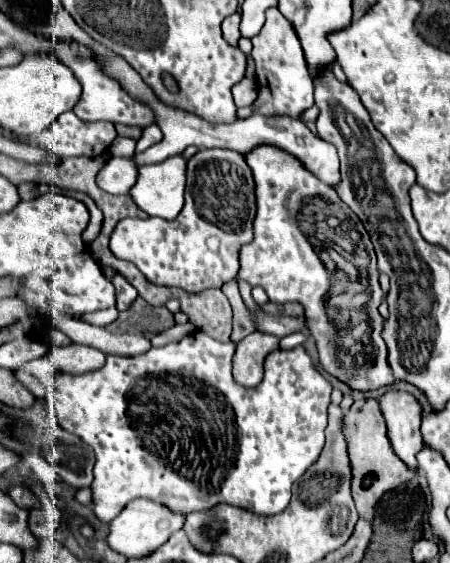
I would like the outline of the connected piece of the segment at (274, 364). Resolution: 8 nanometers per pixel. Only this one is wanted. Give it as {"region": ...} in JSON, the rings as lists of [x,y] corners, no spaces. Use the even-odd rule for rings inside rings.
{"region":[[[195,331],[191,335],[187,335],[185,339],[177,341],[177,343],[169,343],[165,347],[151,347],[147,353],[143,355],[135,355],[135,357],[117,357],[117,355],[107,355],[105,365],[97,371],[89,371],[89,373],[81,373],[81,375],[71,375],[71,373],[63,373],[57,371],[51,377],[47,377],[43,381],[43,377],[39,377],[41,373],[41,365],[37,365],[37,361],[25,363],[23,371],[27,371],[29,375],[37,377],[47,391],[51,391],[53,395],[53,405],[57,409],[57,421],[61,425],[61,429],[65,429],[67,433],[77,435],[83,443],[87,443],[93,453],[95,453],[95,467],[93,467],[93,483],[91,483],[91,493],[93,493],[93,515],[101,521],[101,523],[109,523],[113,521],[127,503],[135,501],[135,499],[151,499],[167,509],[171,509],[173,513],[181,513],[183,517],[187,517],[193,511],[205,511],[211,509],[219,503],[227,503],[227,505],[235,505],[239,509],[245,511],[253,511],[257,515],[277,515],[281,513],[291,499],[291,485],[295,479],[299,479],[319,457],[323,443],[325,443],[325,427],[327,427],[327,407],[329,407],[329,397],[331,397],[331,385],[329,381],[313,367],[311,357],[305,353],[303,347],[295,347],[289,351],[277,349],[271,351],[265,359],[265,377],[257,387],[243,387],[239,383],[235,383],[233,379],[233,371],[231,371],[231,357],[233,357],[233,343],[221,343],[215,341],[213,337]]]}

